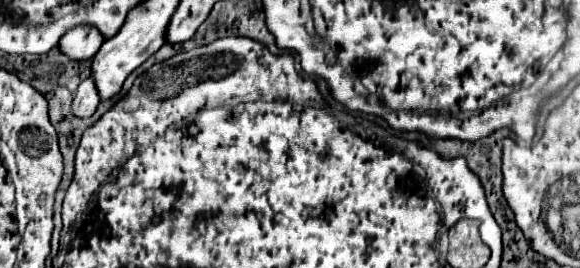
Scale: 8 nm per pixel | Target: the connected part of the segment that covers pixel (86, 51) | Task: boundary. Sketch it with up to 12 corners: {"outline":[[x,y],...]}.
{"outline":[[91,25],[69,29],[57,43],[75,61],[91,59],[103,35]]}

